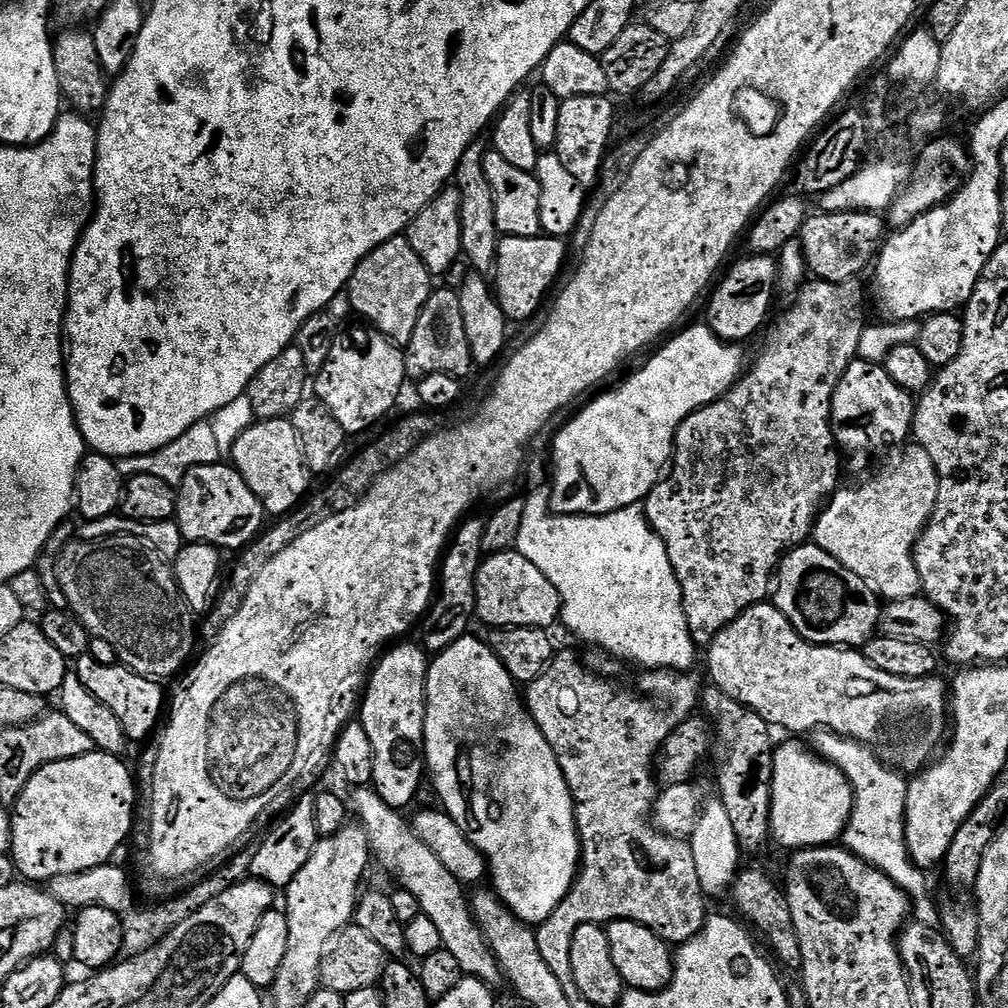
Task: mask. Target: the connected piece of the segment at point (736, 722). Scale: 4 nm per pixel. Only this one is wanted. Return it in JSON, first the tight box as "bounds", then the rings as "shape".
{"bounds":[702,686,778,853],"shape":[[[708,686],[702,692],[702,708],[705,708],[707,719],[714,722],[714,736],[724,743],[724,757],[720,760],[720,773],[716,776],[716,784],[720,787],[719,803],[726,806],[726,815],[734,825],[734,834],[740,843],[741,853],[756,852],[770,844],[772,836],[772,779],[774,766],[778,759],[777,753],[772,753],[773,725],[760,717],[753,708],[738,703],[730,694],[726,694],[715,686]]]}

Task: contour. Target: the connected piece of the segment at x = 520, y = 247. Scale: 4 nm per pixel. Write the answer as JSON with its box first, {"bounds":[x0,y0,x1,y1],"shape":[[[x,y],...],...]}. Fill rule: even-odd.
{"bounds":[494,236,565,321],"shape":[[[504,236],[496,250],[494,265],[494,295],[500,302],[500,309],[509,321],[528,320],[540,308],[548,287],[556,280],[564,264],[565,241],[559,236],[531,236],[518,238]]]}

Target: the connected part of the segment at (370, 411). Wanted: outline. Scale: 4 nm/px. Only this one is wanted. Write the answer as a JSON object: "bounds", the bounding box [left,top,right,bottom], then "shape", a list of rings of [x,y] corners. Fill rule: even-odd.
{"bounds":[314,326,406,434],"shape":[[[371,326],[337,331],[326,366],[314,377],[314,396],[338,418],[345,434],[364,432],[396,404],[406,381],[406,356]]]}

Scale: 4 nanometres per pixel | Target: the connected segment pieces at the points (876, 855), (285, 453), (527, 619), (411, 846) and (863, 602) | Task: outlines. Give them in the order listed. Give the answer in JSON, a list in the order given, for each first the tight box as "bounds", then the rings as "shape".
[{"bounds":[814,730,942,928],"shape":[[[820,730],[815,733],[814,739],[816,739],[816,748],[815,751],[819,753],[823,759],[827,760],[830,764],[835,764],[841,768],[844,772],[844,776],[852,784],[852,793],[856,795],[856,801],[852,803],[852,817],[848,820],[848,825],[844,828],[844,834],[842,837],[842,844],[843,847],[847,848],[848,851],[853,852],[855,856],[862,858],[867,864],[873,864],[875,868],[878,870],[882,870],[882,874],[886,874],[890,877],[891,880],[895,882],[897,886],[904,889],[905,892],[908,893],[911,903],[914,905],[914,916],[917,921],[921,924],[929,924],[932,928],[940,928],[942,924],[942,912],[941,909],[938,907],[935,908],[932,905],[932,900],[928,897],[928,882],[924,878],[926,876],[925,869],[917,868],[915,864],[912,863],[912,855],[908,852],[908,843],[906,842],[906,838],[904,837],[904,815],[906,814],[906,810],[908,809],[908,785],[909,781],[905,779],[903,775],[897,769],[887,765],[884,763],[883,760],[880,759],[879,756],[876,755],[875,752],[872,751],[871,748],[867,748],[864,744],[860,744],[857,740],[850,740],[846,736],[839,736],[836,732],[830,732],[827,730]]]},{"bounds":[230,419,310,517],"shape":[[[291,419],[262,420],[253,424],[246,430],[246,434],[242,434],[242,438],[238,438],[232,448],[230,460],[242,474],[246,486],[254,490],[269,517],[283,517],[305,499],[304,491],[308,488],[310,473]]]},{"bounds":[476,550,562,628],"shape":[[[515,550],[489,555],[481,563],[476,575],[476,616],[494,628],[553,627],[552,623],[562,616],[562,605],[554,582],[534,566],[525,556]]]},{"bounds":[350,786,502,986],"shape":[[[360,786],[353,792],[356,793],[353,794],[352,800],[350,796],[350,804],[355,817],[366,830],[371,851],[375,855],[377,852],[381,862],[390,871],[396,872],[397,878],[400,879],[399,887],[410,890],[410,894],[418,898],[421,913],[428,916],[434,926],[438,926],[438,934],[442,934],[443,948],[454,954],[454,958],[458,958],[458,966],[465,976],[474,976],[489,986],[495,985],[495,980],[501,979],[502,976],[500,965],[493,955],[492,947],[488,945],[484,931],[472,914],[469,897],[464,897],[465,889],[460,881],[454,878],[454,874],[450,874],[450,870],[446,870],[446,866],[442,866],[438,854],[434,854],[434,850],[416,835],[413,825],[409,821],[407,824],[397,809],[382,800],[375,787]]]},{"bounds":[774,542,882,650],"shape":[[[805,542],[781,559],[774,577],[774,603],[797,634],[811,644],[860,650],[882,624],[882,600],[876,589],[815,542]]]}]

